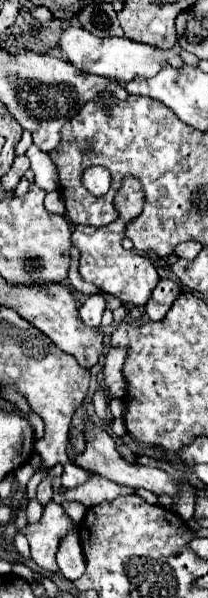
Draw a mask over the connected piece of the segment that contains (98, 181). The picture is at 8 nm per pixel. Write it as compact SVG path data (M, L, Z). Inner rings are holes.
M88 167L82 183L92 195L104 195L110 189L110 171L106 171L106 167Z

